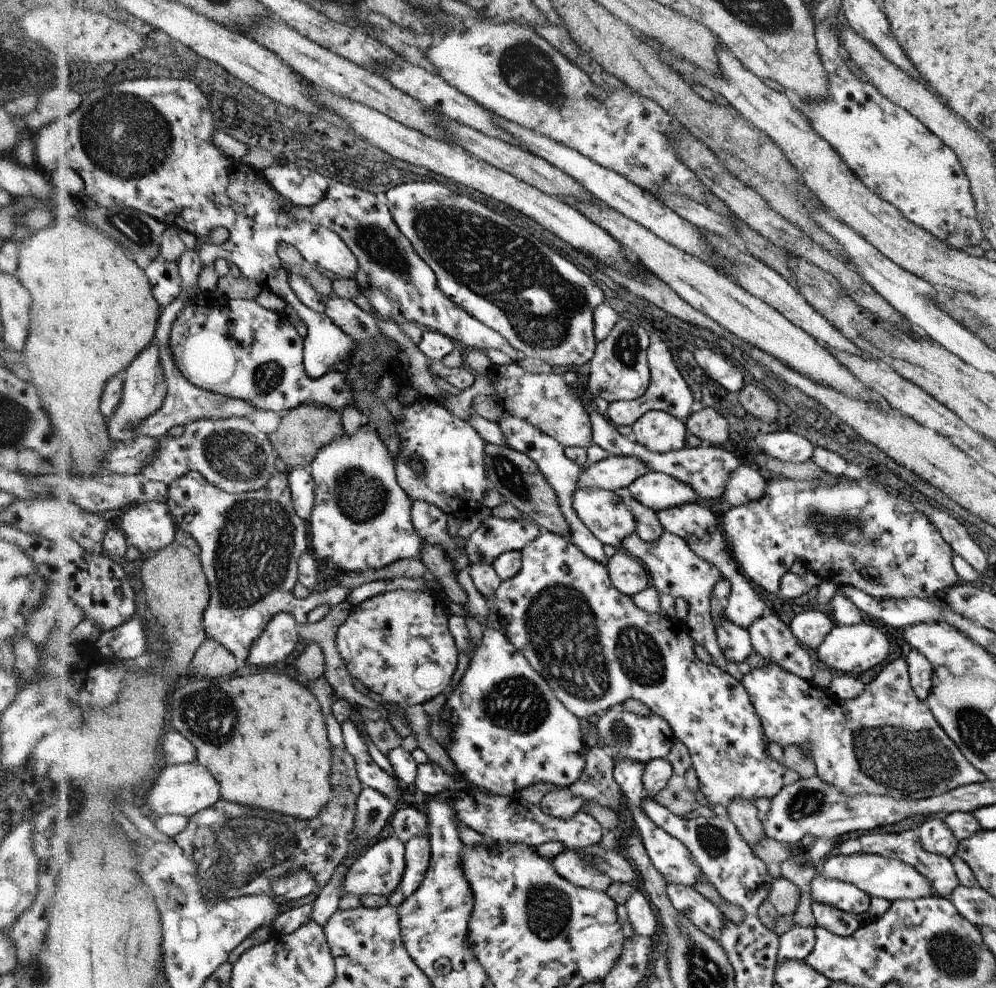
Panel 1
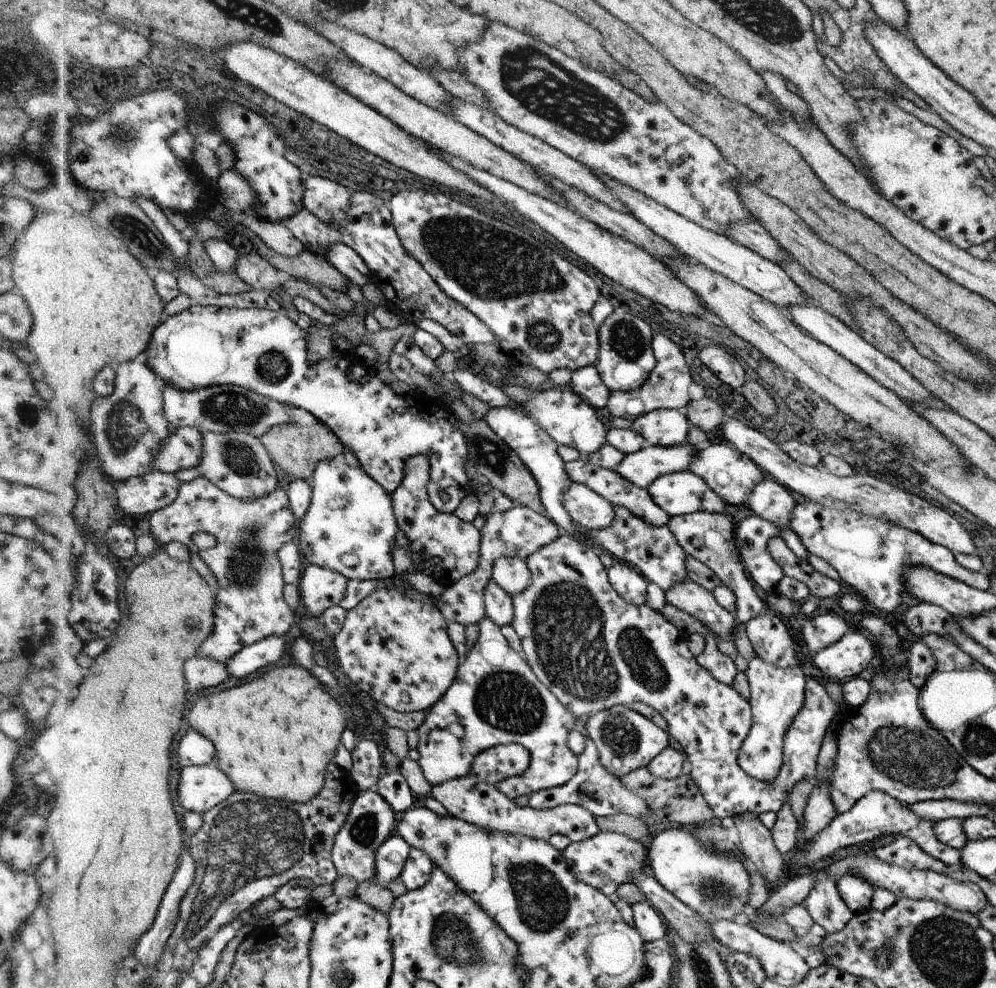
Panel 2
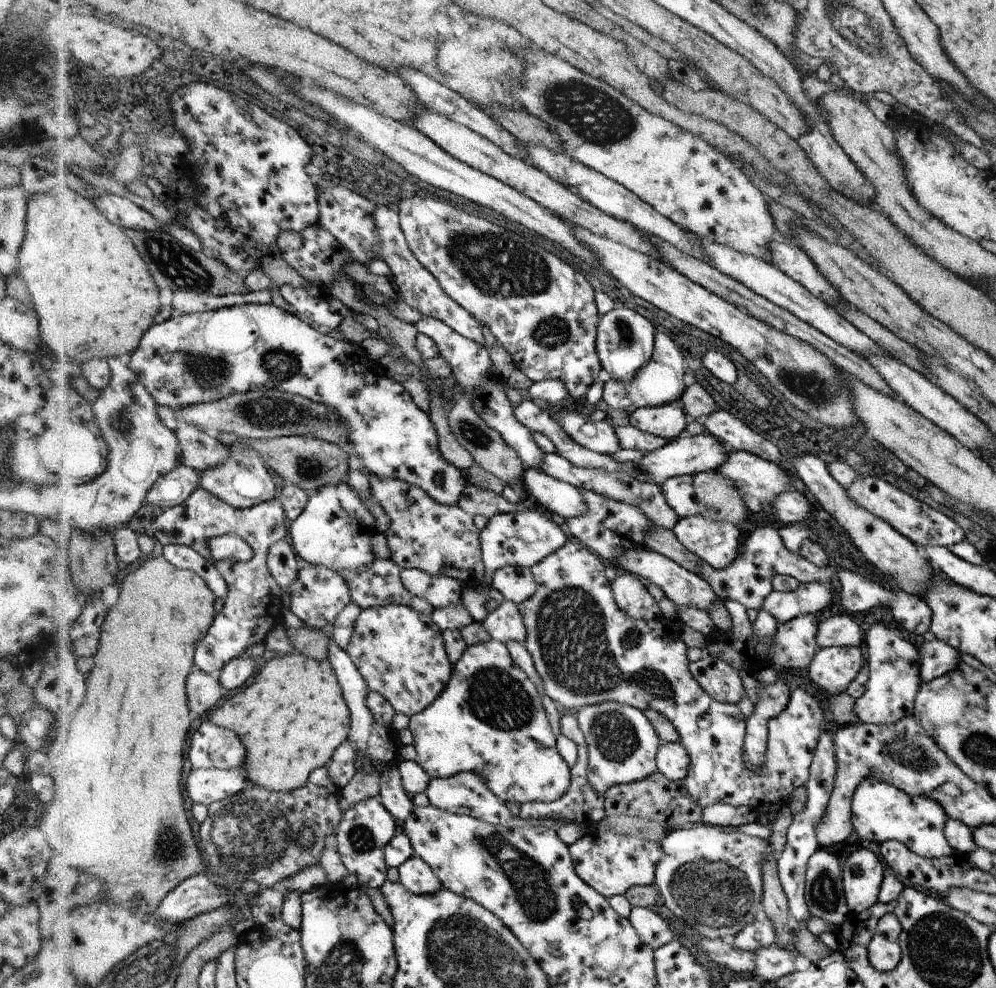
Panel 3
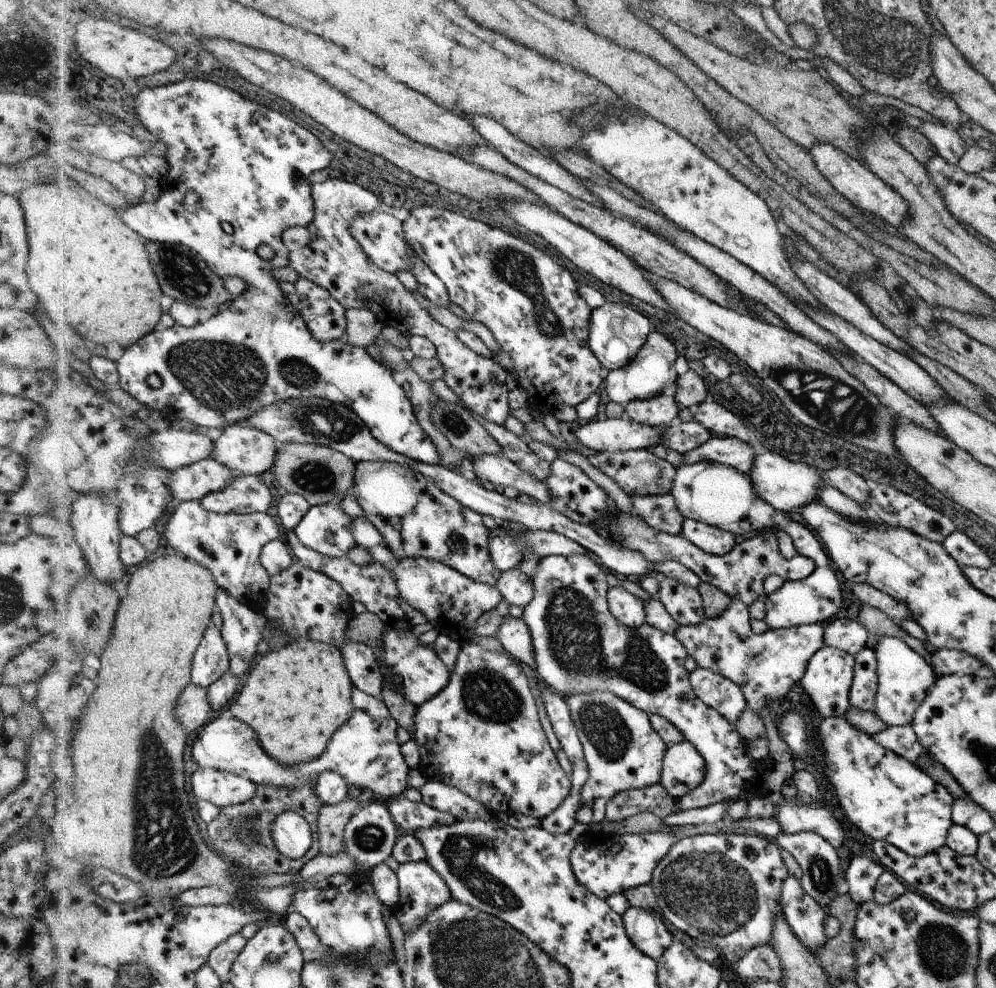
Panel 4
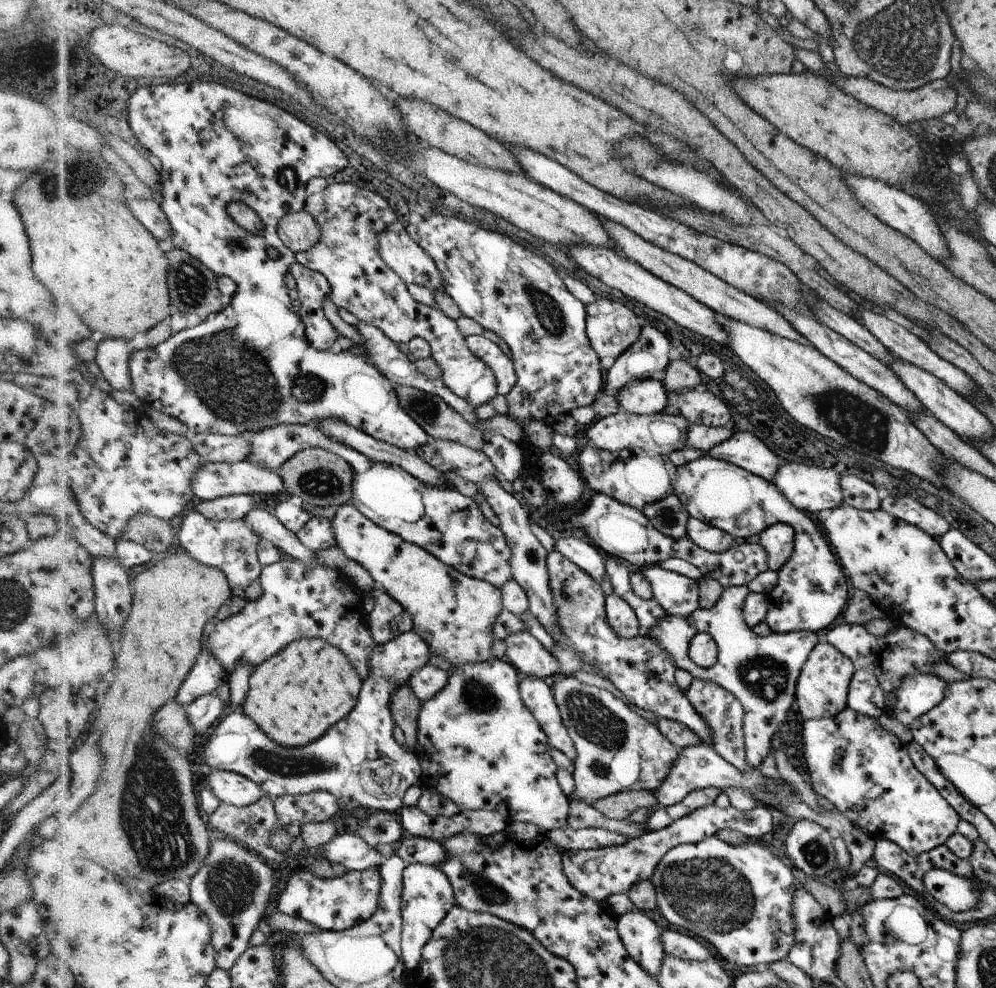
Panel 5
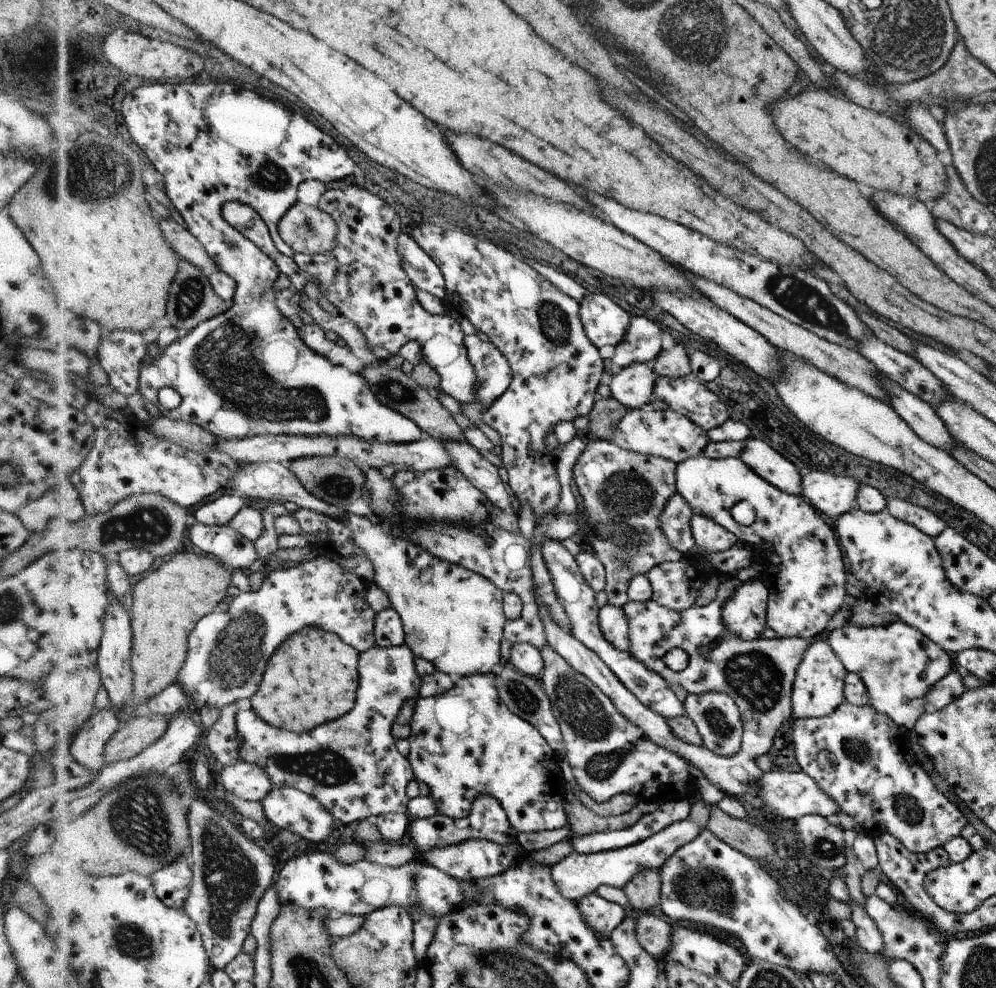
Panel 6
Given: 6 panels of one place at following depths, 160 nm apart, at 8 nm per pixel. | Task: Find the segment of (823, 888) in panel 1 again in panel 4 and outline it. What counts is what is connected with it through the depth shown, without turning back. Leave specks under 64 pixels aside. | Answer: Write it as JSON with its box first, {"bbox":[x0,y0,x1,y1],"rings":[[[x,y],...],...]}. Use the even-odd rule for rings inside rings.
{"bbox":[843,856,885,906],"rings":[[[856,856],[852,858],[850,865],[843,872],[844,879],[848,881],[848,896],[851,900],[859,906],[874,900],[878,878],[885,871],[874,857]]]}

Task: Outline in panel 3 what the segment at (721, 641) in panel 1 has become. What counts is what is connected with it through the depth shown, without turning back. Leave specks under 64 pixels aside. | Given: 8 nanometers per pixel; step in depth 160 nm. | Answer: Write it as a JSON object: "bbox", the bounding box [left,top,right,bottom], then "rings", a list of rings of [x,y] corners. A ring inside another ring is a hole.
{"bbox":[613,548,716,614],"rings":[[[632,548],[632,550],[626,550],[622,556],[618,556],[618,562],[613,562],[613,564],[618,570],[623,570],[630,572],[638,576],[640,579],[644,580],[645,583],[653,583],[655,586],[662,588],[664,594],[668,599],[672,600],[675,605],[678,606],[694,606],[698,610],[704,610],[706,614],[709,614],[714,600],[716,600],[716,592],[710,584],[702,579],[699,575],[694,574],[694,572],[688,572],[678,566],[676,562],[670,560],[662,554],[656,553],[655,551],[645,549],[645,548]]]}

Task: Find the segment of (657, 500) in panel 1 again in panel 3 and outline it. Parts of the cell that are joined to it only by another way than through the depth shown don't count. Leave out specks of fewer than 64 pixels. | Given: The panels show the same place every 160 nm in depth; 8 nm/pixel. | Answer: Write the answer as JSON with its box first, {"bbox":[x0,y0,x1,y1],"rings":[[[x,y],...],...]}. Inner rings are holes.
{"bbox":[661,472,750,526],"rings":[[[698,472],[698,474],[678,475],[661,484],[662,494],[666,504],[674,510],[679,519],[704,516],[710,520],[724,520],[734,525],[742,526],[750,512],[740,498],[738,489],[730,478],[724,478],[718,472]]]}

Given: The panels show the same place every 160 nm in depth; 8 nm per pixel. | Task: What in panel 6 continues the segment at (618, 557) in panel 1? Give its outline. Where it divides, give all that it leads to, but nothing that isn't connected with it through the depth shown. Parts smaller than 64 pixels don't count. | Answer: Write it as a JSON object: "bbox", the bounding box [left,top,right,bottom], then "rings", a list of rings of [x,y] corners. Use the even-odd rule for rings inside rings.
{"bbox":[601,604,629,651],"rings":[[[610,604],[602,607],[601,631],[604,633],[606,640],[612,643],[616,649],[621,651],[629,650],[628,621],[620,607]]]}

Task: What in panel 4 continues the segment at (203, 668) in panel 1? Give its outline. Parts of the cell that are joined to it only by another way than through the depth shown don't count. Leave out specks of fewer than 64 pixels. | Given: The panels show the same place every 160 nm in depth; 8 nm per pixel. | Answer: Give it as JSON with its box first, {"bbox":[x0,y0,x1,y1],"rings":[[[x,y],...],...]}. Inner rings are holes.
{"bbox":[176,682,214,734],"rings":[[[193,682],[182,694],[176,716],[190,734],[196,731],[200,732],[208,725],[214,714],[214,704],[210,702],[208,689],[206,686],[200,686]]]}

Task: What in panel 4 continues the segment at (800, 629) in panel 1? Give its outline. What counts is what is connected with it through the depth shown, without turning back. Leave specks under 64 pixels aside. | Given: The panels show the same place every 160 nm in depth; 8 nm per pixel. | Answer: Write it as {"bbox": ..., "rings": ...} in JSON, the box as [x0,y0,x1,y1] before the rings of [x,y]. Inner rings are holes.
{"bbox":[825,619,869,656],"rings":[[[830,619],[825,626],[825,645],[855,656],[868,646],[869,633],[857,620]]]}

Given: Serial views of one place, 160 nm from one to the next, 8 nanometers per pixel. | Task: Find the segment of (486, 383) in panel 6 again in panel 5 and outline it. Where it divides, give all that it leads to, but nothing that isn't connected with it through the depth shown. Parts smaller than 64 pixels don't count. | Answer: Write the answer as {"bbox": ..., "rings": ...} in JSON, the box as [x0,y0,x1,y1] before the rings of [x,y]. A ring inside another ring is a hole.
{"bbox":[469,335,517,395],"rings":[[[470,335],[469,348],[491,369],[497,377],[497,394],[508,395],[517,384],[516,366],[504,346],[498,345],[483,335]]]}

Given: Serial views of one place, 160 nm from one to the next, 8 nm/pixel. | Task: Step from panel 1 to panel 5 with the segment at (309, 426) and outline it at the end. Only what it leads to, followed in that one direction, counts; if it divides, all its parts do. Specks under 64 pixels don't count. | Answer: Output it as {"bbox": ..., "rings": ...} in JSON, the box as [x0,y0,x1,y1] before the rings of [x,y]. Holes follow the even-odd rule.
{"bbox":[280,447,352,507],"rings":[[[308,447],[296,453],[280,470],[290,496],[298,496],[311,507],[341,507],[352,500],[352,465],[326,449]]]}

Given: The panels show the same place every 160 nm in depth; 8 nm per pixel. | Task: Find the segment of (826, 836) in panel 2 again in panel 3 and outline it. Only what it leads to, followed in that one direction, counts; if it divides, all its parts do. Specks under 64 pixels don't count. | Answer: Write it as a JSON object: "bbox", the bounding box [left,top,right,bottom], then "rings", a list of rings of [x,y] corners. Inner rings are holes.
{"bbox":[852,776,954,859],"rings":[[[868,776],[854,792],[852,812],[854,834],[862,840],[879,844],[890,840],[901,841],[918,856],[928,859],[950,856],[954,852],[944,834],[949,816],[942,805],[932,798],[908,796],[892,784]]]}

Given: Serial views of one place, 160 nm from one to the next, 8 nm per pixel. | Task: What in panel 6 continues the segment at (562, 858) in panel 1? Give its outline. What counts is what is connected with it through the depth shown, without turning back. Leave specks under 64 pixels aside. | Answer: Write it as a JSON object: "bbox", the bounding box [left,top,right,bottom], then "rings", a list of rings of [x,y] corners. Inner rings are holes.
{"bbox":[549,820,702,901],"rings":[[[690,820],[678,821],[666,827],[664,831],[649,836],[648,839],[642,842],[634,843],[621,849],[597,853],[577,853],[574,851],[549,869],[552,873],[554,884],[557,885],[558,892],[568,900],[577,901],[583,896],[596,892],[600,885],[622,889],[642,869],[659,870],[668,858],[676,852],[677,848],[693,841],[701,833],[702,829]]]}

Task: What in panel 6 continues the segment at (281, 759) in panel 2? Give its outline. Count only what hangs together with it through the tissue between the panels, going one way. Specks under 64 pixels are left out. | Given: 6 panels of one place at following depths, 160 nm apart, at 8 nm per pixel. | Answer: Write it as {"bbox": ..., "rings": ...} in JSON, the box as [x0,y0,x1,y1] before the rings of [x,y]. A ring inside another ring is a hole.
{"bbox":[249,626,360,733],"rings":[[[306,626],[300,632],[297,632],[292,638],[286,640],[284,644],[276,651],[273,659],[270,661],[269,668],[265,674],[265,681],[261,686],[261,690],[258,691],[257,695],[249,701],[252,705],[269,723],[282,727],[284,729],[290,729],[297,733],[308,732],[319,724],[327,723],[328,721],[334,720],[338,717],[344,716],[348,711],[352,711],[357,700],[357,688],[360,682],[360,653],[352,645],[346,644],[336,633],[321,629],[315,626]]]}

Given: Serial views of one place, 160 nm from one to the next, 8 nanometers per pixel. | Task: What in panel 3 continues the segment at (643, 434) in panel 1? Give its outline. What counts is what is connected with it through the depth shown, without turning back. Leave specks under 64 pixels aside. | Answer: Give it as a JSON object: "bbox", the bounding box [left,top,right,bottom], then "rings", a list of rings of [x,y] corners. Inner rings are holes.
{"bbox":[629,402,688,441],"rings":[[[678,402],[661,407],[640,407],[629,416],[633,427],[669,441],[685,433],[688,421],[684,410],[678,408]]]}

